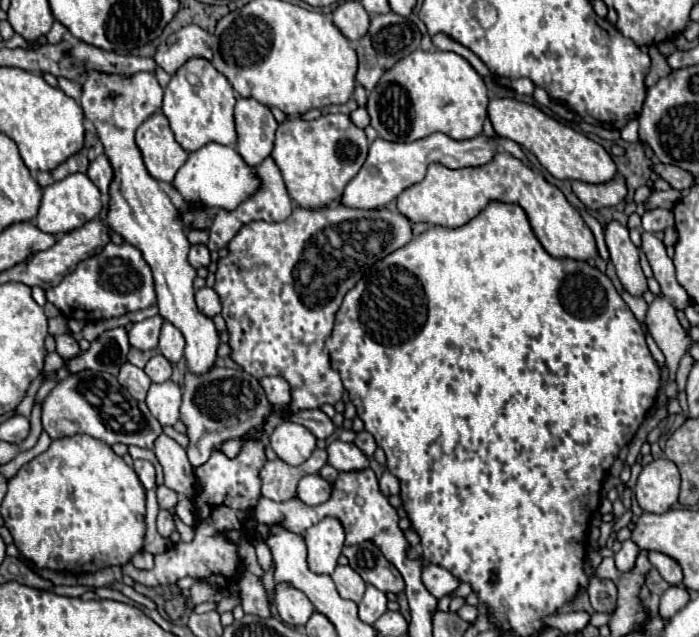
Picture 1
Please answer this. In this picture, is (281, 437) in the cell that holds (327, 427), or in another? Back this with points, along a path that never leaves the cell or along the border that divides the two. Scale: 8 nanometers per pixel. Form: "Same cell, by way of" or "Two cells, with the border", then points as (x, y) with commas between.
Two cells, with the border (287, 419), (292, 422), (297, 422), (298, 424), (302, 424), (302, 426), (305, 426), (317, 439)

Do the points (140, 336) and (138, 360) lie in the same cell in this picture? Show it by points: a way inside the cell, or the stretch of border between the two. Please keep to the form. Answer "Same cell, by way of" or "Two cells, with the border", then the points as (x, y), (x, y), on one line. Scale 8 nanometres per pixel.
Two cells, with the border (131, 347), (136, 348), (136, 350), (142, 352), (154, 351), (155, 349), (157, 349)

